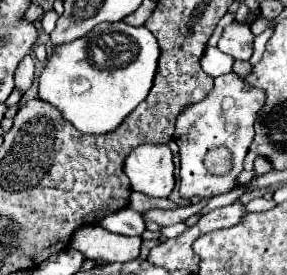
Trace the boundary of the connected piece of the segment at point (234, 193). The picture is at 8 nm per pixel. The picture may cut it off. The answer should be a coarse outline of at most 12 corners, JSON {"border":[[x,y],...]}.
{"border":[[247,186],[213,197],[198,214],[235,203],[242,195],[250,192]]}

